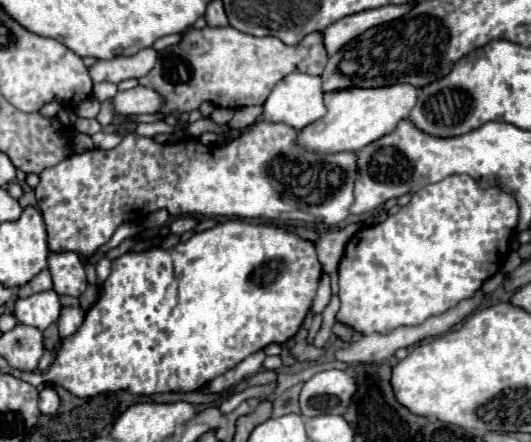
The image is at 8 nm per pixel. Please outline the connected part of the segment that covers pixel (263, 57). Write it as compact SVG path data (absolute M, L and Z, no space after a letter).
M205 27L205 29L187 29L183 33L183 41L179 45L167 47L159 51L157 65L151 69L149 75L139 79L139 85L157 91L163 97L165 115L195 111L203 101L211 101L217 107L249 107L249 105L263 105L269 97L271 89L289 73L309 73L321 75L327 63L327 51L323 45L323 33L309 33L299 45L289 47L277 37L253 37L247 33L237 31L235 27Z

